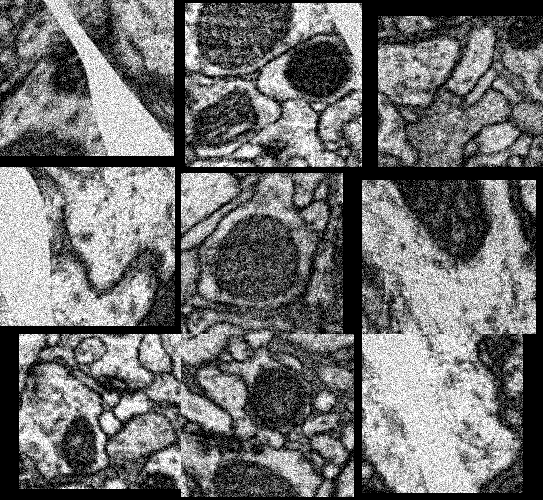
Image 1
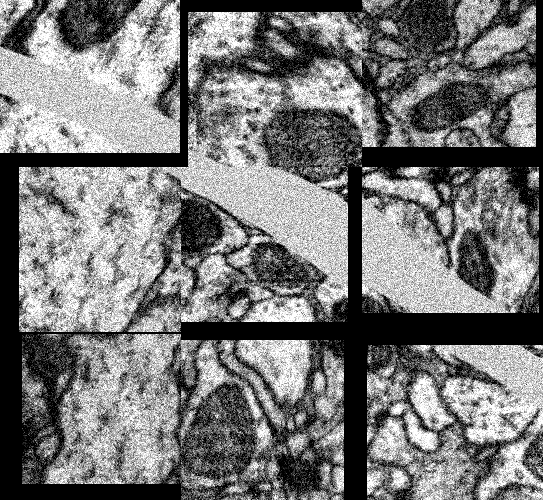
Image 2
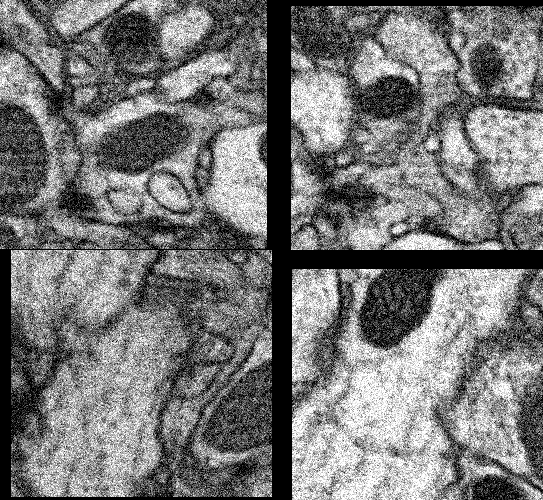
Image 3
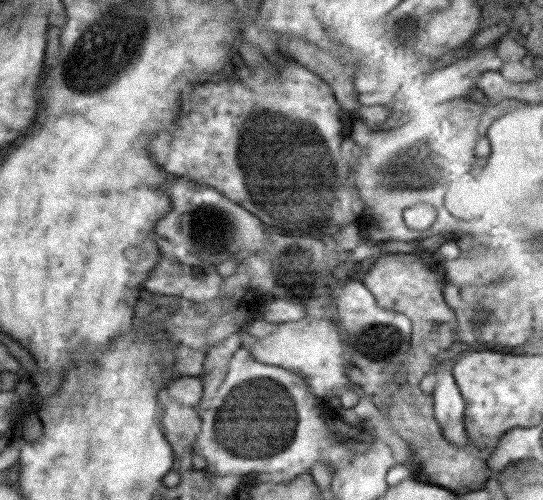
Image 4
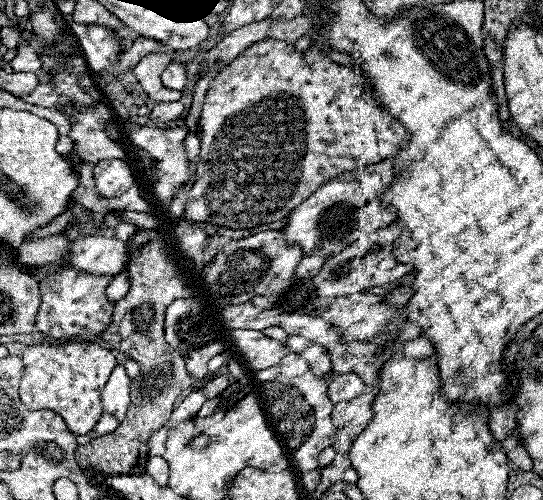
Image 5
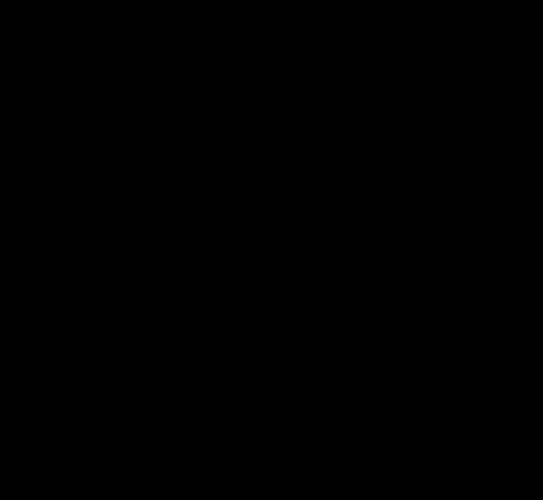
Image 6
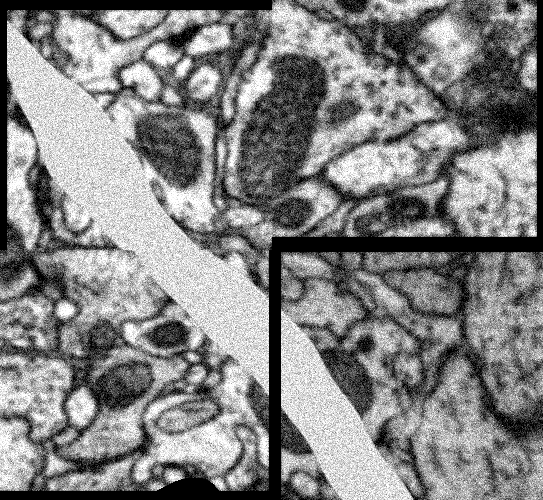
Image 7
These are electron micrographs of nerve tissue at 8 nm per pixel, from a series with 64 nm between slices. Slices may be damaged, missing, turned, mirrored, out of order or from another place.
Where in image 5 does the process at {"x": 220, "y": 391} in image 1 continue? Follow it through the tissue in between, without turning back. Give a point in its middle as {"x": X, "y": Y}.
{"x": 96, "y": 47}

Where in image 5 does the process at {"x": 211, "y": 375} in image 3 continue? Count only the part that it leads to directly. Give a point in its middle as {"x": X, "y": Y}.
{"x": 344, "y": 388}

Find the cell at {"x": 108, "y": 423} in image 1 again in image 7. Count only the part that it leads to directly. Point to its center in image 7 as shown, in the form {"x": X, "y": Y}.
{"x": 64, "y": 309}

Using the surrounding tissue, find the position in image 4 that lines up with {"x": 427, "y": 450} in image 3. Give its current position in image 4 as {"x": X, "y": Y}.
{"x": 141, "y": 185}

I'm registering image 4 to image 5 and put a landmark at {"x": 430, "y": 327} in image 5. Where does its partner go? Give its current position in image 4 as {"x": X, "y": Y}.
{"x": 109, "y": 340}

